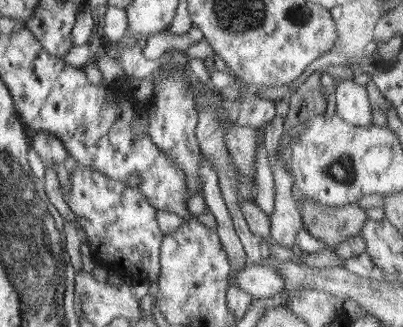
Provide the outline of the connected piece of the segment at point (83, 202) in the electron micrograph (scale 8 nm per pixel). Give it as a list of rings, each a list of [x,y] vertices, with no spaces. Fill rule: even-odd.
[[[79,162],[69,181],[71,187],[68,193],[63,192],[63,197],[85,233],[97,265],[107,266],[107,271],[125,271],[135,281],[158,280],[160,247],[165,236],[157,223],[157,208],[149,203],[141,190],[113,180],[103,172]]]

